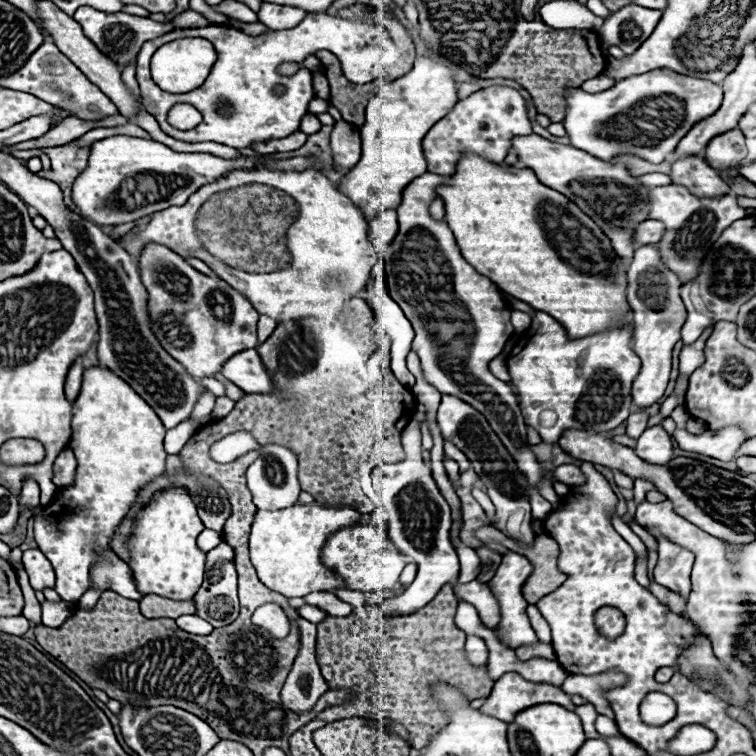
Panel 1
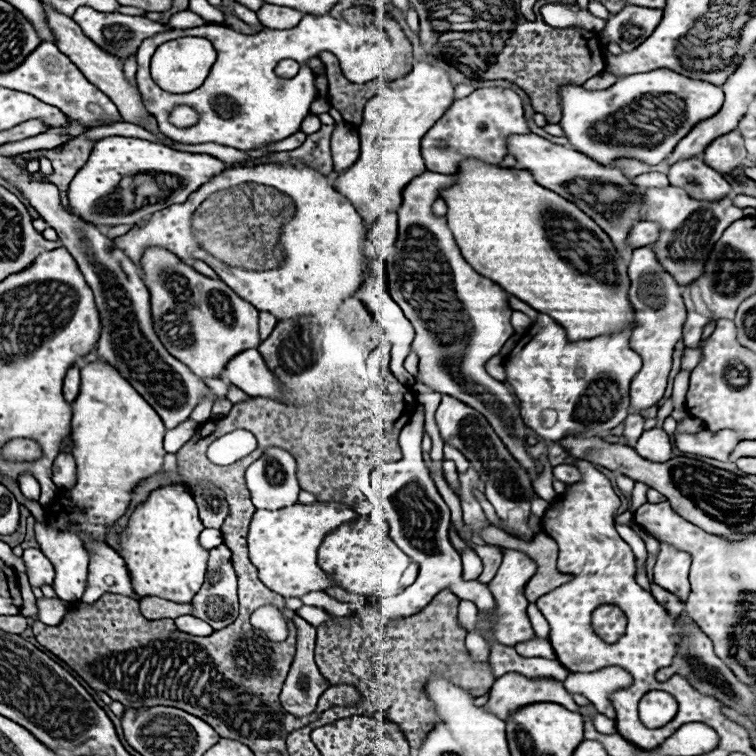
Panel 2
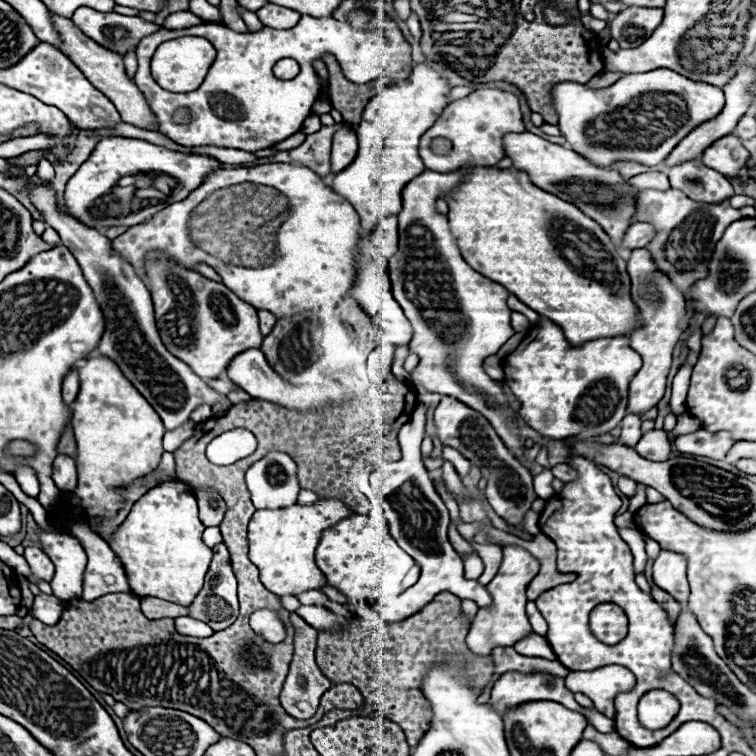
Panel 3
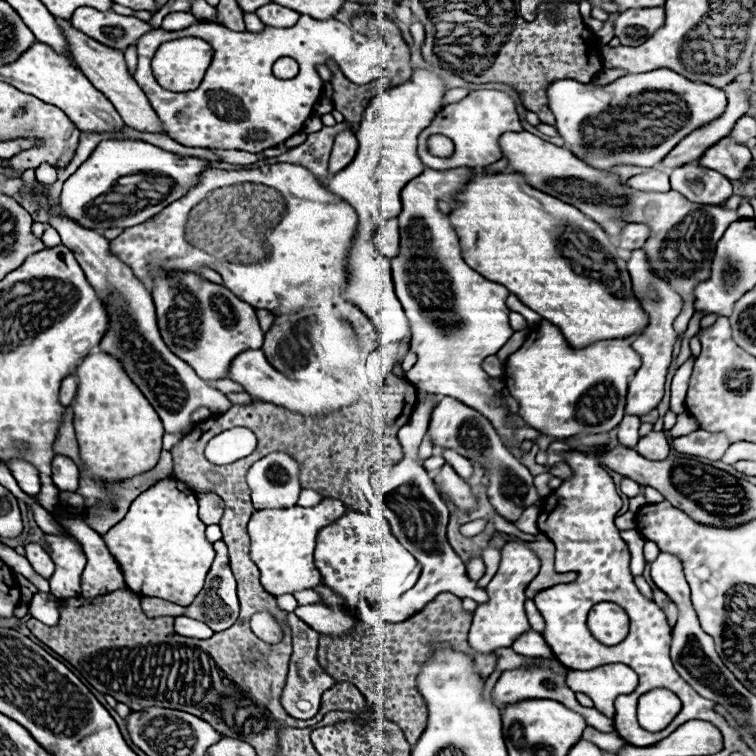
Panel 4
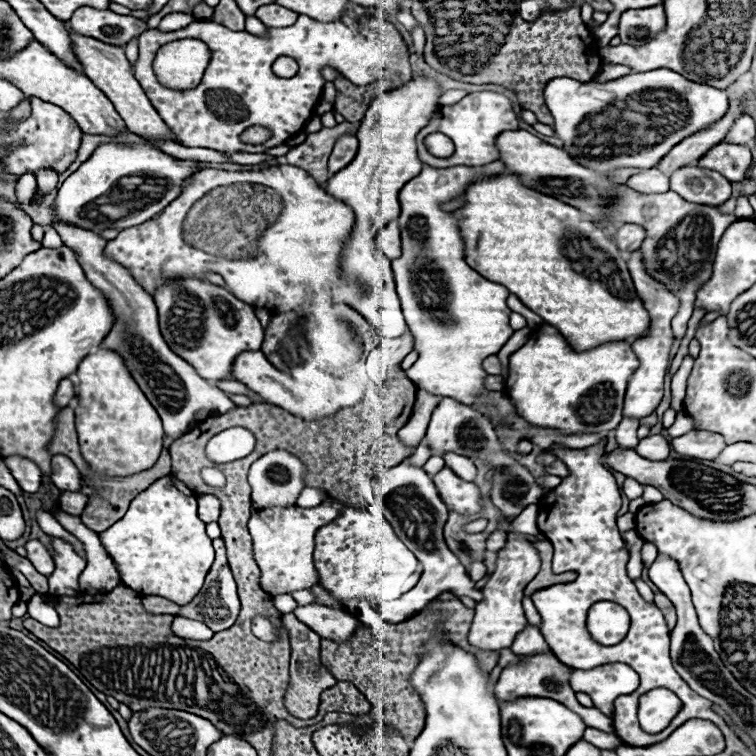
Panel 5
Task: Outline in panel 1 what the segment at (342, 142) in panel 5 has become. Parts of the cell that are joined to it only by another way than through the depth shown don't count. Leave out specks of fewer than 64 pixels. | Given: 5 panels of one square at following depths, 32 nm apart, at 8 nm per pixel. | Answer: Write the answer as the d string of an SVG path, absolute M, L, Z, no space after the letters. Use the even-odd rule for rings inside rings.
M338 120L330 134L330 146L332 146L334 162L340 168L356 166L360 160L360 152L362 152L360 130L354 128L352 124L346 124L344 120Z

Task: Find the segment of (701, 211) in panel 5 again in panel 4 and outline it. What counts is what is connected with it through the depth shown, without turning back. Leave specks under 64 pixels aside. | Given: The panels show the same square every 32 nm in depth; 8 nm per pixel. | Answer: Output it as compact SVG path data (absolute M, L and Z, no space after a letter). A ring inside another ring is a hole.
M634 192L630 194L628 204L628 216L626 220L638 222L638 224L650 224L650 230L654 236L644 244L644 250L648 254L650 266L654 272L658 272L662 278L670 280L670 286L682 294L684 308L682 314L676 318L674 328L676 332L684 334L686 326L694 314L694 288L698 282L706 280L710 276L710 260L714 256L716 242L722 238L722 232L736 220L740 220L736 210L726 210L722 204L698 204L684 198L680 192ZM666 252L670 254L670 260L666 260Z

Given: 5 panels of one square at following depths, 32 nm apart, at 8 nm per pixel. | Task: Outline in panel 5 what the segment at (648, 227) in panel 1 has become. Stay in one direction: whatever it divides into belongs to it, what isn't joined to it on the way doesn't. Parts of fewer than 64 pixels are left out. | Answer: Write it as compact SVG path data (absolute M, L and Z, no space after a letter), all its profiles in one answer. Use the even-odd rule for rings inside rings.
M624 224L618 228L616 234L616 244L620 250L628 250L634 252L642 246L642 240L646 238L646 230L638 224Z

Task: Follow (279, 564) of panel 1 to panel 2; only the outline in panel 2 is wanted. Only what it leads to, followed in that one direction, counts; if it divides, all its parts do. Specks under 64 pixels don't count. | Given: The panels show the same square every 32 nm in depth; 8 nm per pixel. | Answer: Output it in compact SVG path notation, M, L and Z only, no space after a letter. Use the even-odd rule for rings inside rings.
M338 502L294 504L294 506L288 506L288 508L282 508L282 510L278 510L278 512L270 512L270 514L274 514L274 516L272 516L272 518L266 518L266 516L262 518L262 510L256 512L256 522L258 522L258 526L262 528L262 530L258 530L258 536L260 536L258 540L262 540L262 542L250 544L250 534L248 534L250 560L252 560L252 564L258 568L258 576L260 576L260 580L264 582L264 586L270 588L270 590L274 590L274 592L278 592L278 594L282 594L284 598L292 598L292 596L300 598L300 596L304 596L304 594L308 594L308 592L326 590L326 588L336 586L336 582L318 566L318 548L320 548L320 544L322 544L322 540L324 540L324 536L326 536L328 532L332 532L334 528L338 528L338 526L342 526L342 524L346 524L346 522L356 520L358 514L356 514L354 510L350 510L348 506L338 504Z

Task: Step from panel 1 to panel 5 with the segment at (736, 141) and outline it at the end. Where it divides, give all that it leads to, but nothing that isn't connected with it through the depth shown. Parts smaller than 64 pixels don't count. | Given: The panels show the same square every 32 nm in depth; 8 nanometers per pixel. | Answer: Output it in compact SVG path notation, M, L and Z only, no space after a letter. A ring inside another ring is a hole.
M722 140L698 160L698 166L716 170L722 176L726 176L730 182L738 182L744 180L746 170L750 166L750 150L746 146Z

